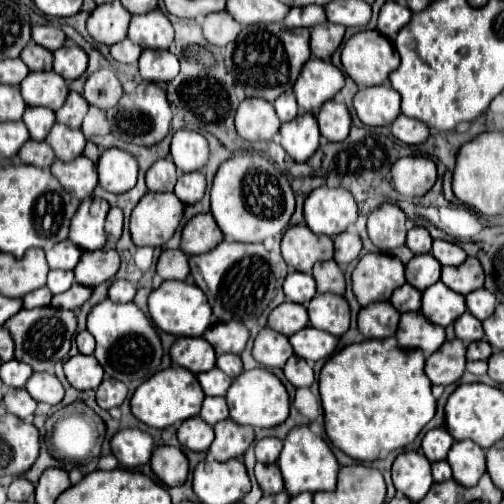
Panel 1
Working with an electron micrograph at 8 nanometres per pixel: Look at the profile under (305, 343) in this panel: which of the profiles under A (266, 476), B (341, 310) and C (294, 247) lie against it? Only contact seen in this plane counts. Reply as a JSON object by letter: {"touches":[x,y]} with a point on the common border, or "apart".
{"A":"apart","B":{"touches":[323,330]},"C":"apart"}

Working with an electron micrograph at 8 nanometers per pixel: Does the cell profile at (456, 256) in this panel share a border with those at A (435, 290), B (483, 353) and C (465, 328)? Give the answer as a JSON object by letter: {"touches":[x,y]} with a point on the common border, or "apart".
{"A":"apart","B":"apart","C":"apart"}

